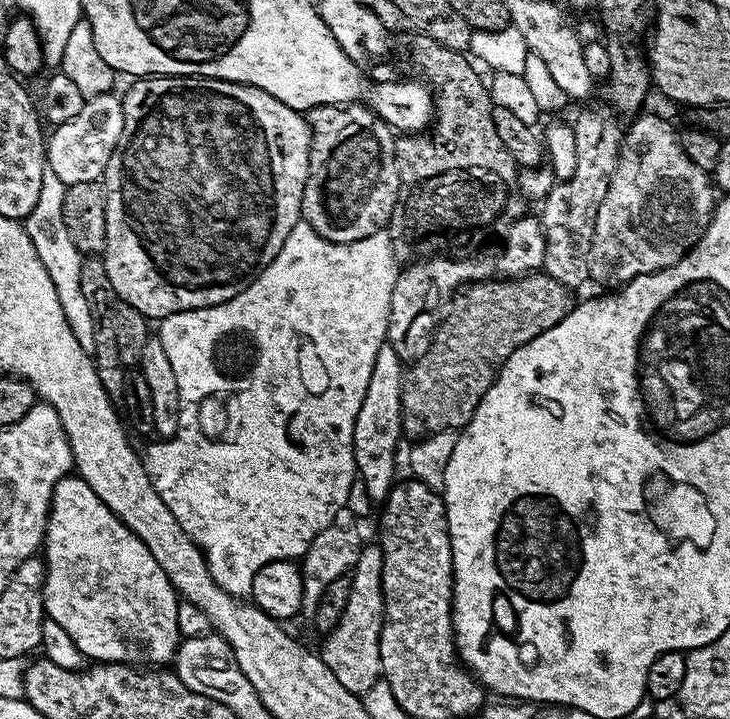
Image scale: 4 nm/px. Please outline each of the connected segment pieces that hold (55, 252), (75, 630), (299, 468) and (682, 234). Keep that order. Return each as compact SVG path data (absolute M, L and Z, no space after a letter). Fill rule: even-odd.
M48 174L42 182L42 194L38 194L38 202L32 208L28 219L23 221L24 228L28 231L30 242L38 250L50 280L54 282L54 290L58 290L58 302L62 302L62 314L74 330L74 338L90 354L94 350L94 314L90 314L90 306L86 306L86 297L80 289L80 261L82 254L74 246L74 238L68 229L64 217L64 190L66 185L58 177Z
M79 474L64 476L54 490L48 528L44 532L42 559L44 562L44 586L42 591L44 593L44 611L47 619L54 621L58 626L62 626L62 630L66 630L66 634L70 634L74 646L78 646L78 650L82 650L82 654L89 661L101 664L126 664L129 666L164 666L167 665L164 664L167 660L168 663L175 661L176 649L180 647L182 639L182 633L180 633L181 601L178 599L176 589L173 588L170 578L166 578L166 570L162 570L162 566L158 566L158 562L154 562L154 554L150 554L146 542L142 542L142 538L138 538L138 534L131 532L117 518L114 510L110 510L110 506L106 506L106 502L102 502L102 498L98 498L98 494L94 494L94 490L90 490L90 486Z
M301 222L296 225L296 231L288 235L288 240L282 242L282 250L279 256L272 259L272 264L266 266L266 270L262 270L262 274L258 274L258 278L246 290L242 290L242 294L238 294L232 299L228 299L224 303L219 303L218 306L200 307L198 310L186 310L178 314L170 314L163 317L159 321L160 332L158 338L162 342L162 348L166 350L166 354L170 358L170 366L174 366L174 375L178 378L178 394L180 395L180 430L177 435L161 439L160 444L156 444L152 448L152 464L147 465L148 473L150 474L150 482L154 482L154 490L158 490L158 494L162 498L162 502L166 502L166 506L170 506L170 514L174 514L174 518L178 518L178 522L182 526L182 530L186 530L186 534L194 541L201 552L204 553L204 560L208 563L210 574L218 582L218 586L222 586L222 590L226 590L231 596L237 598L248 598L252 595L252 583L254 576L258 573L260 567L266 566L268 563L276 560L290 560L295 561L297 558L303 557L304 553L308 551L308 547L314 542L314 538L322 530L326 530L326 526L330 526L330 522L334 522L334 518L343 508L348 507L354 513L357 519L364 520L365 517L370 515L374 501L369 496L368 488L365 482L358 478L355 454L353 452L353 436L355 428L355 419L358 418L360 406L362 406L363 399L366 398L368 384L370 382L372 370L374 370L375 355L378 350L383 346L388 334L388 315L391 310L391 294L394 281L394 273L392 274L392 266L394 267L394 257L392 254L392 238L387 231L375 232L366 238L362 238L358 242L354 242L351 246L338 246L334 242L330 242L326 238L322 238L316 231L313 230L311 223ZM248 328L252 328L252 333L255 336L260 336L261 342L266 342L276 352L276 356L264 356L264 348L260 348L260 359L253 364L250 362L250 350L244 347L239 347L237 353L233 352L230 348L224 348L220 352L220 343L223 340L228 340L231 336L236 336L239 341L243 343L248 339ZM296 335L304 336L304 384L300 384L300 380L296 380L296 376L300 376L300 372L296 372L296 368L292 368L292 364L296 364L296 360L292 360L292 356L296 356Z
M644 116L633 122L623 133L620 147L620 161L612 172L606 196L598 208L596 222L592 226L592 246L590 249L590 272L604 284L623 286L634 278L647 276L656 271L675 254L687 253L688 249L704 234L714 211L714 184L709 173L694 163L684 153L678 132L672 129L668 120L660 116Z

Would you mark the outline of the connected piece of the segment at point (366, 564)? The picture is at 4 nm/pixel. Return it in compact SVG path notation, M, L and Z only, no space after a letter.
M365 546L354 569L354 587L350 602L334 630L323 637L322 655L326 666L354 695L363 697L376 681L381 679L380 635L384 625L384 591L382 590L382 570L384 551L378 546Z

